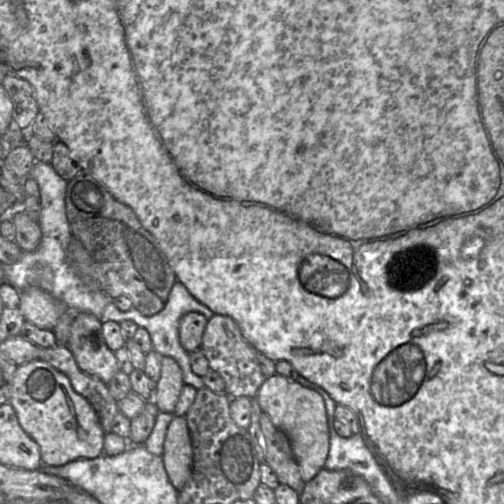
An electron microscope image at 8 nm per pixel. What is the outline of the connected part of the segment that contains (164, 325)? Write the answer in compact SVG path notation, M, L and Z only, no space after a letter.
M176 281L169 294L168 301L165 307L153 316L144 316L134 307L127 312L120 311L112 302L106 305L101 318L101 322L117 322L121 323L124 320L131 320L139 327L144 328L149 333L153 350L161 356L169 356L173 358L182 370L182 379L185 385L193 386L195 389L203 389L205 387L202 378L196 375L191 368L189 353L181 346L179 340L179 321L187 313L201 313L206 319L211 319L215 314L205 305L196 300L187 288L179 281Z

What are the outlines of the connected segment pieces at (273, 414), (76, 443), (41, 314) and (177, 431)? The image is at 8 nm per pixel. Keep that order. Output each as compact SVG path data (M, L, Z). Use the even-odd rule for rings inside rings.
M276 373L265 379L256 398L262 412L289 438L302 479L305 483L309 482L324 468L330 448L328 418L323 397L317 391Z
M34 360L17 367L9 404L22 429L39 445L43 465L63 466L103 454L105 432L94 408L73 389L65 374L47 362Z
M30 287L20 292L19 310L27 322L52 331L59 318L70 309L41 288Z
M174 415L170 422L162 459L170 482L180 491L191 476L193 464L192 441L185 416Z

